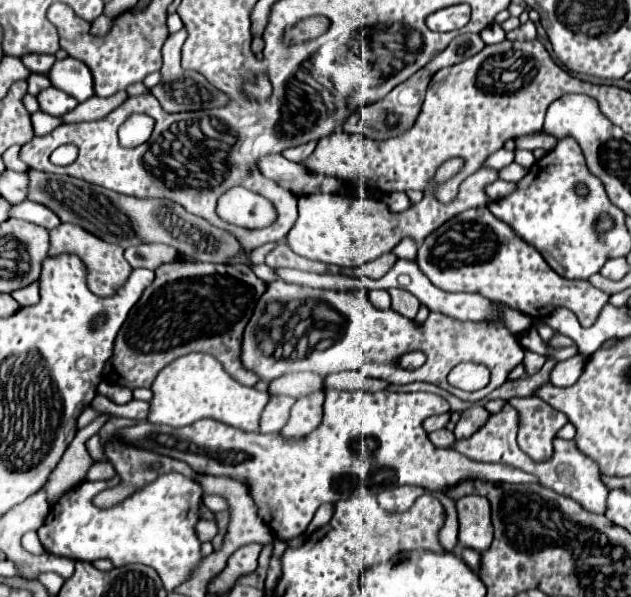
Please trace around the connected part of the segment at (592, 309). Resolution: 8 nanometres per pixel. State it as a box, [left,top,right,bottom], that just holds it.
[416,207,610,327]

